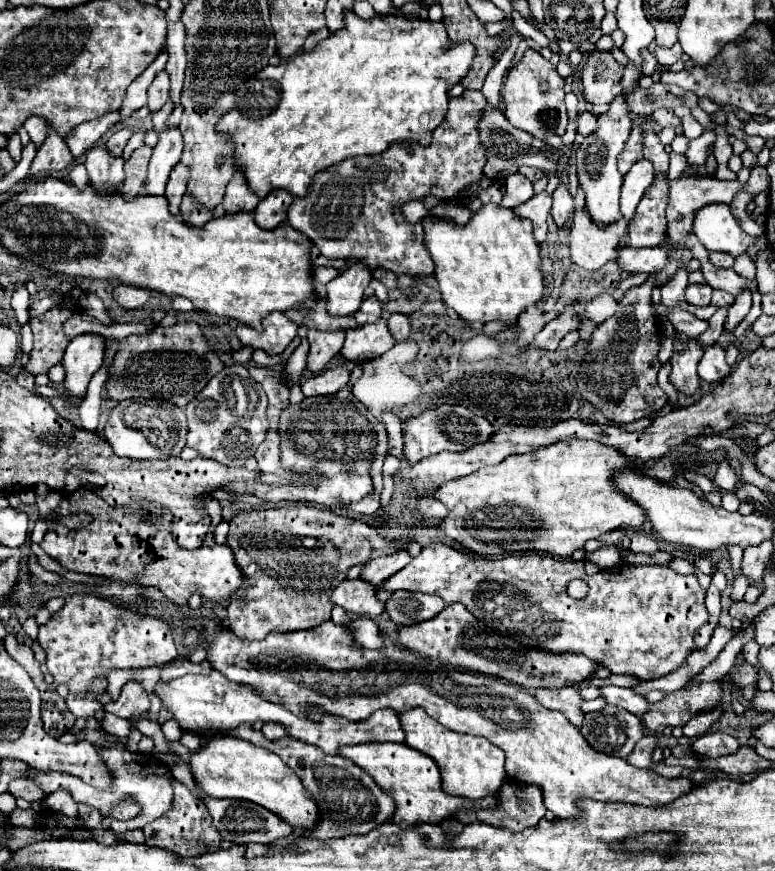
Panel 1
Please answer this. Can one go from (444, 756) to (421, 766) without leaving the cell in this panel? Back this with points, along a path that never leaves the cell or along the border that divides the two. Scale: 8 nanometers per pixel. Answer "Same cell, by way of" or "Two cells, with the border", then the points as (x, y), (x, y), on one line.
Two cells, with the border (406, 744), (416, 749), (416, 751), (431, 757), (436, 762), (438, 769), (440, 769), (440, 777), (444, 787)

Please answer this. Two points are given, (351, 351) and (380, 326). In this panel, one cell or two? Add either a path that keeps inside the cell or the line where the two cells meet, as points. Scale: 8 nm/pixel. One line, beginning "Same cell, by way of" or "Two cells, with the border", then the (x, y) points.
Same cell, by way of (366, 344)

